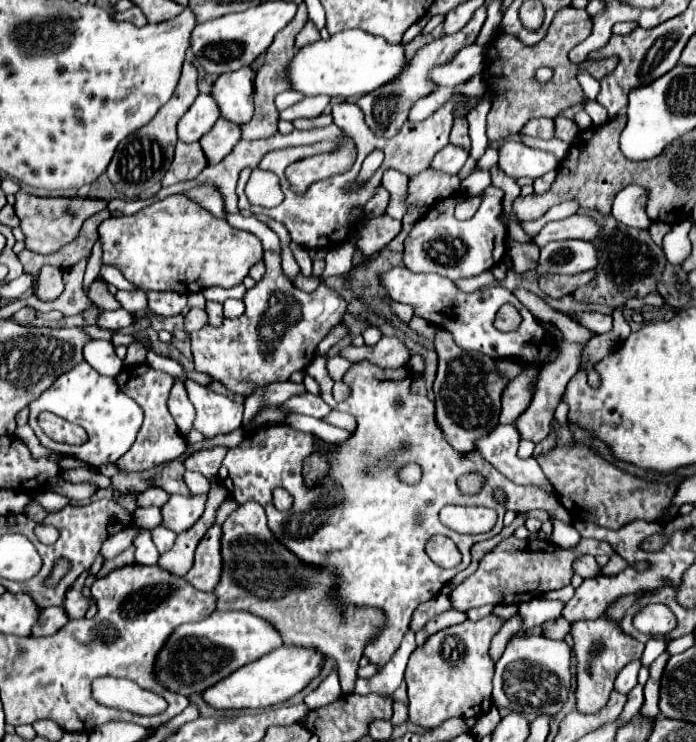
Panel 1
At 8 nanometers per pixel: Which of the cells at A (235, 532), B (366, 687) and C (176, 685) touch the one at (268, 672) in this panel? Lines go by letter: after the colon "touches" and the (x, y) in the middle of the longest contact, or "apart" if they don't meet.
A: touches (304, 646)
B: apart
C: touches (241, 667)

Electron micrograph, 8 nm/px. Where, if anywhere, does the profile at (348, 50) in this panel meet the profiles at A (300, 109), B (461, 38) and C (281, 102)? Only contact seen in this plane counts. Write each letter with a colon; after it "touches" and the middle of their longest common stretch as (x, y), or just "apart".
A: touches (317, 95)
B: touches (388, 81)
C: touches (296, 92)

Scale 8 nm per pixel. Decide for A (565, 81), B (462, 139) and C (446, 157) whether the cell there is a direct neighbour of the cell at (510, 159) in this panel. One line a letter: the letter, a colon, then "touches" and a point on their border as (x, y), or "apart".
A: touches (506, 138)
B: apart
C: apart

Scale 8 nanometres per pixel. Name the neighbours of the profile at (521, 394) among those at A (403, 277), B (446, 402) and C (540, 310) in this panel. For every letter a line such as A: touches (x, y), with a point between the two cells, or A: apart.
A: touches (531, 366)
B: touches (500, 401)
C: touches (525, 408)

